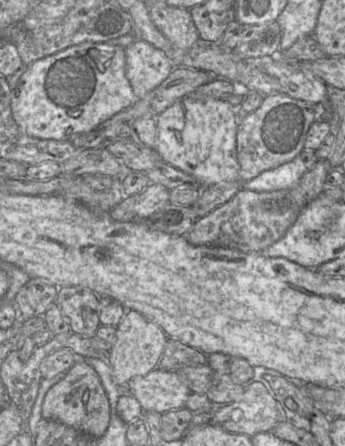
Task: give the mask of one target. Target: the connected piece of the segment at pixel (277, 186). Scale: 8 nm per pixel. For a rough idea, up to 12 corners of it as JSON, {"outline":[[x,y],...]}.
{"outline":[[298,155],[265,170],[242,188],[256,192],[294,188],[307,167]]}

